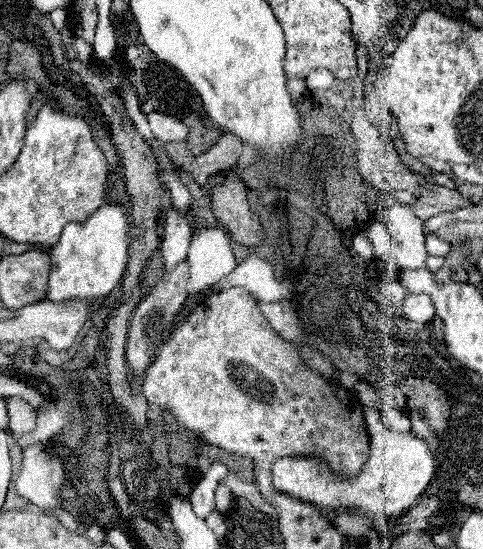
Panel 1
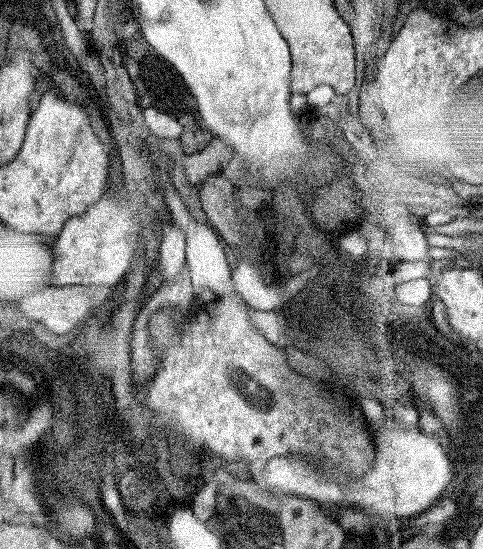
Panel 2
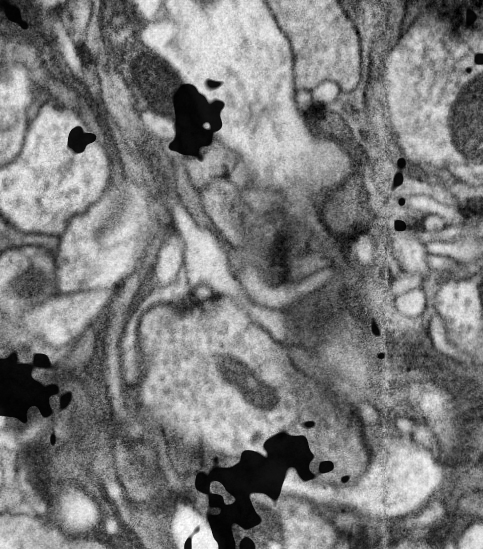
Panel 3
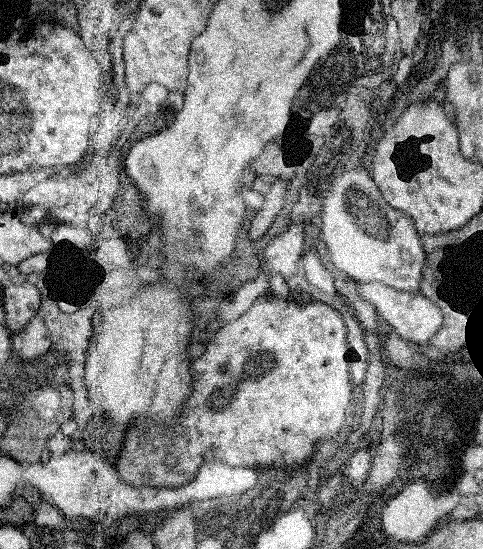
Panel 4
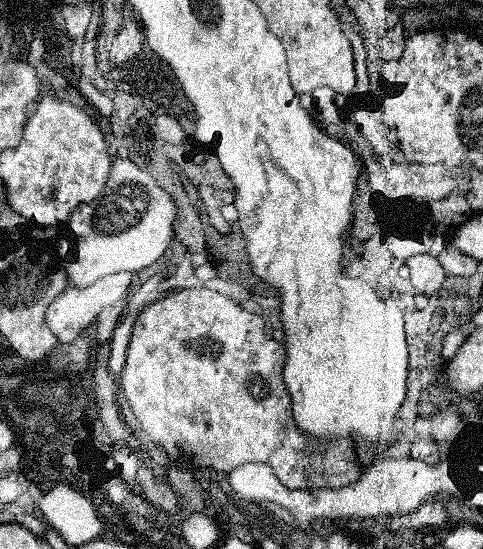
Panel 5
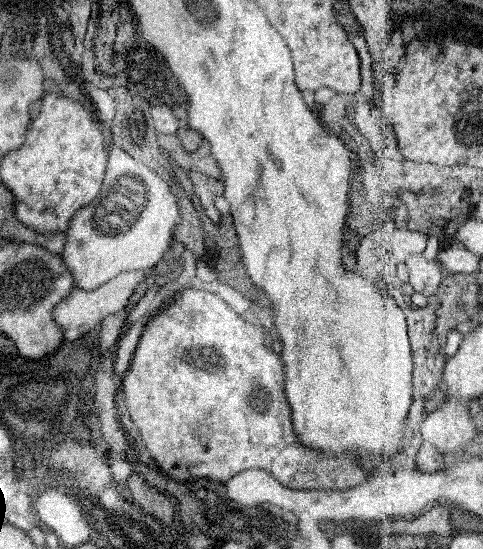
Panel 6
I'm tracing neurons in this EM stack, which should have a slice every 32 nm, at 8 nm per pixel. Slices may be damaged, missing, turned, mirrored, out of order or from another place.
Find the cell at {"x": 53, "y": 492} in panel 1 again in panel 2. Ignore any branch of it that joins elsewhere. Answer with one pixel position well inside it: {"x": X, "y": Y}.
{"x": 24, "y": 495}

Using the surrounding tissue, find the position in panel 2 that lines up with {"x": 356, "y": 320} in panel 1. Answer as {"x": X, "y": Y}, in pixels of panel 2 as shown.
{"x": 347, "y": 316}

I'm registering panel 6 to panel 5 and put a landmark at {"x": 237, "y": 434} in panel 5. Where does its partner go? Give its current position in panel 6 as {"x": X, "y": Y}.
{"x": 239, "y": 443}

